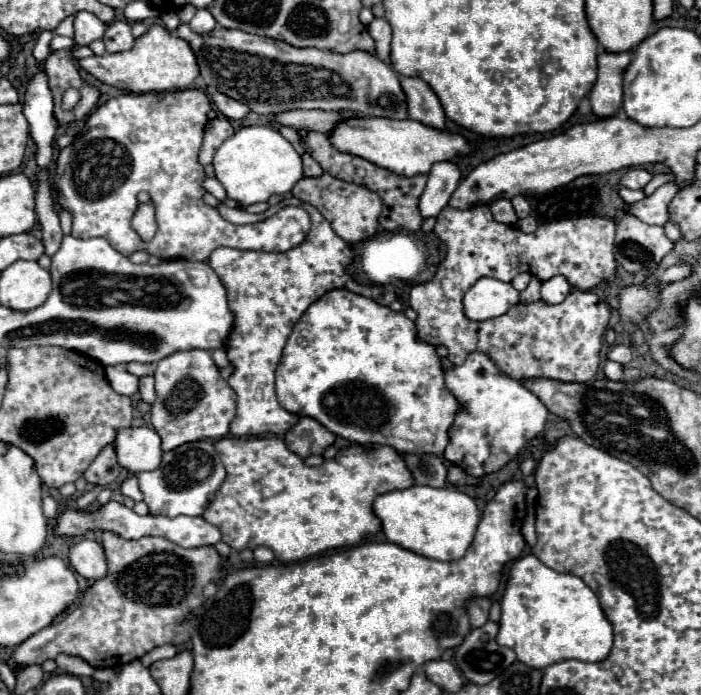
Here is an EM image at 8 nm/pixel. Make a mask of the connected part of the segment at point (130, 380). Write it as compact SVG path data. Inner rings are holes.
M123 364L105 368L105 376L107 376L107 380L109 380L109 384L113 386L115 392L131 396L139 390L139 378L131 372L127 372L127 368Z

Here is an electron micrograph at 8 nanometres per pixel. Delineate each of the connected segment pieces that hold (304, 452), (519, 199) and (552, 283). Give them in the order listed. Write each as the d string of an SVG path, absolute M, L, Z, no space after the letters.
M301 416L299 422L285 434L287 448L301 458L307 458L311 454L323 454L323 450L329 448L333 442L335 434L309 416Z
M515 196L511 202L513 202L513 208L515 208L515 212L517 212L519 218L527 218L530 212L532 212L532 208L526 196Z
M557 274L557 276L543 282L541 300L549 302L549 304L557 304L557 302L563 302L569 292L571 292L571 284L567 282L565 276Z

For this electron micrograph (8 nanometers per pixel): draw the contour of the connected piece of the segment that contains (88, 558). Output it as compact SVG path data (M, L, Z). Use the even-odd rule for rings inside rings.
M81 538L77 544L73 544L69 552L69 562L75 572L87 580L101 580L107 576L105 550L95 540Z

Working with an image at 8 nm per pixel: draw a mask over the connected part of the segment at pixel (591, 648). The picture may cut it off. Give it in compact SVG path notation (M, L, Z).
M525 554L509 568L501 598L497 642L513 648L521 662L543 670L565 658L583 662L603 660L611 650L613 630L599 606L597 594L579 576L555 572L537 556Z

